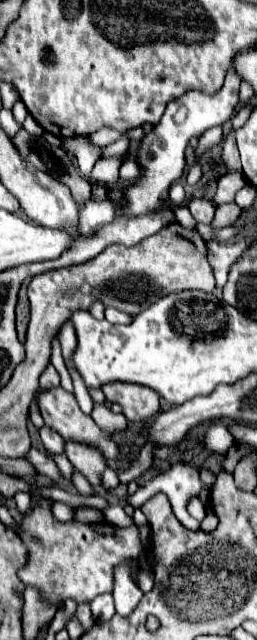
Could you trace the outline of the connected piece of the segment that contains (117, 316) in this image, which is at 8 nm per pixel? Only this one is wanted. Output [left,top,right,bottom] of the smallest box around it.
[105,308,133,325]

